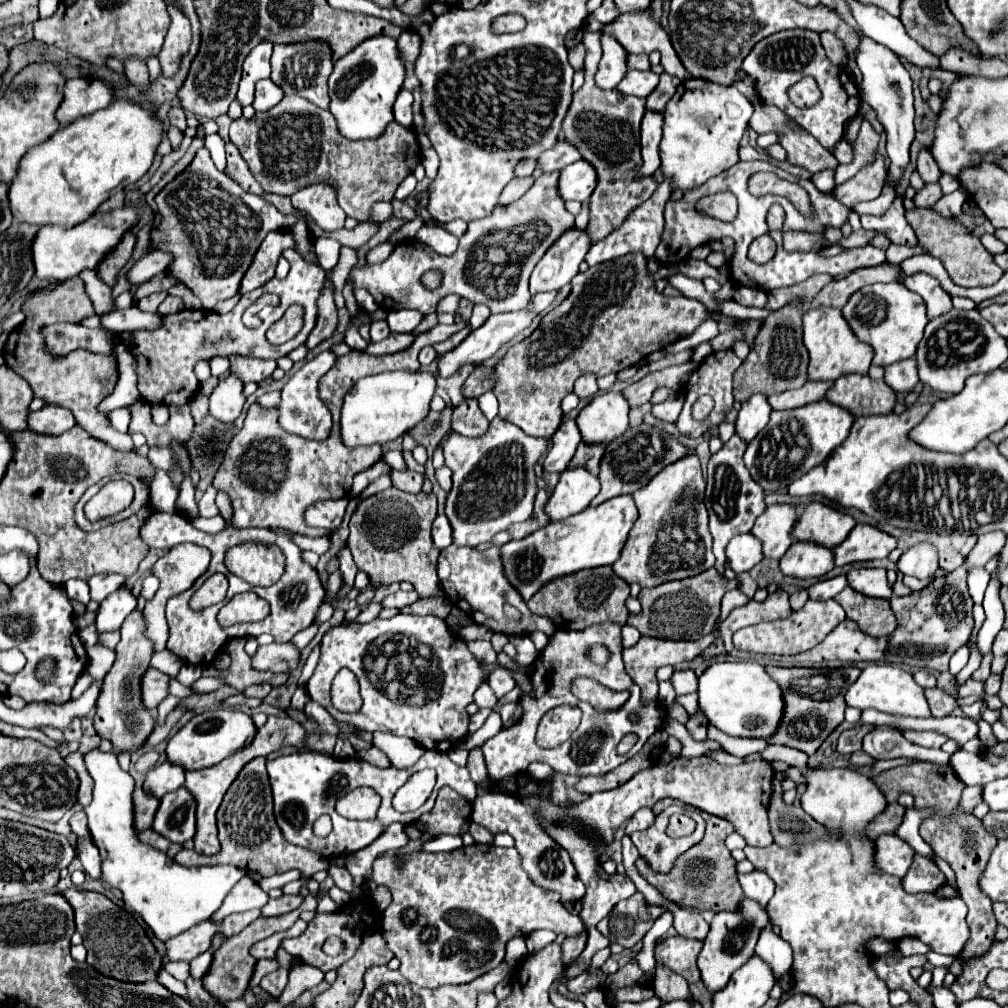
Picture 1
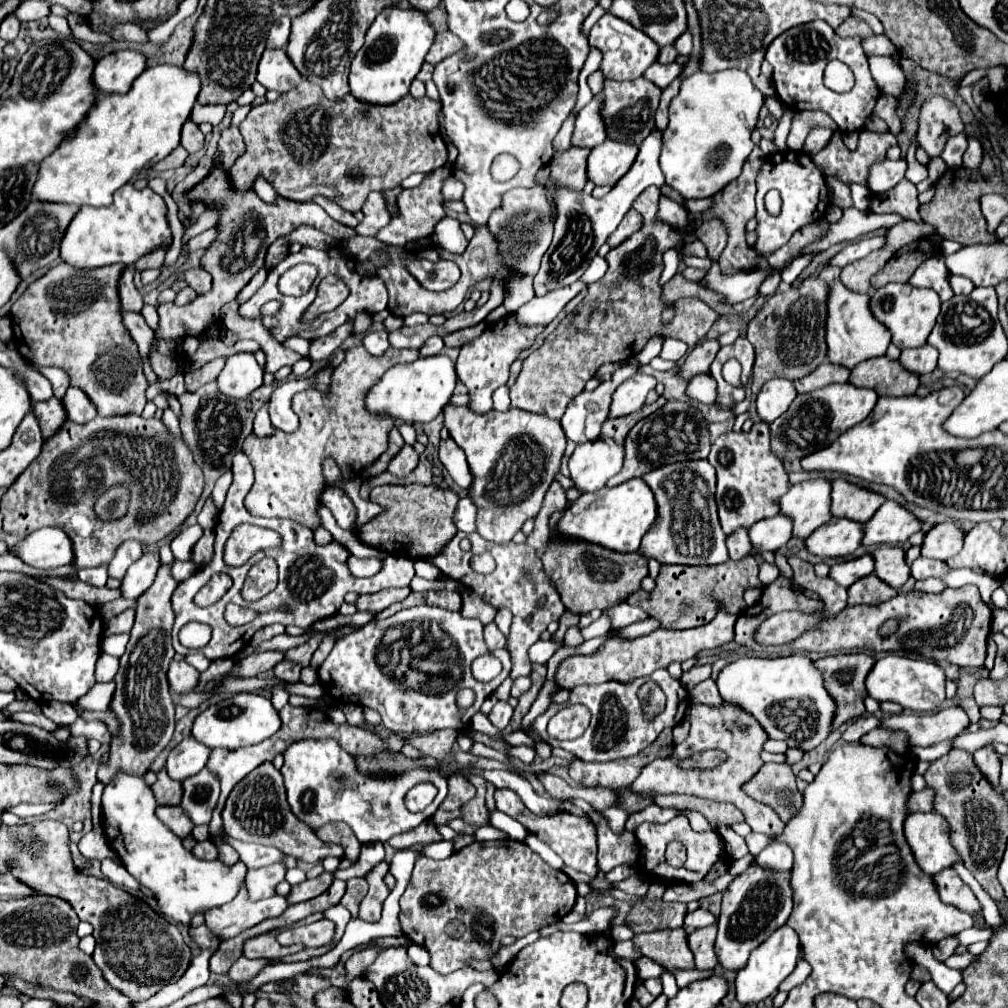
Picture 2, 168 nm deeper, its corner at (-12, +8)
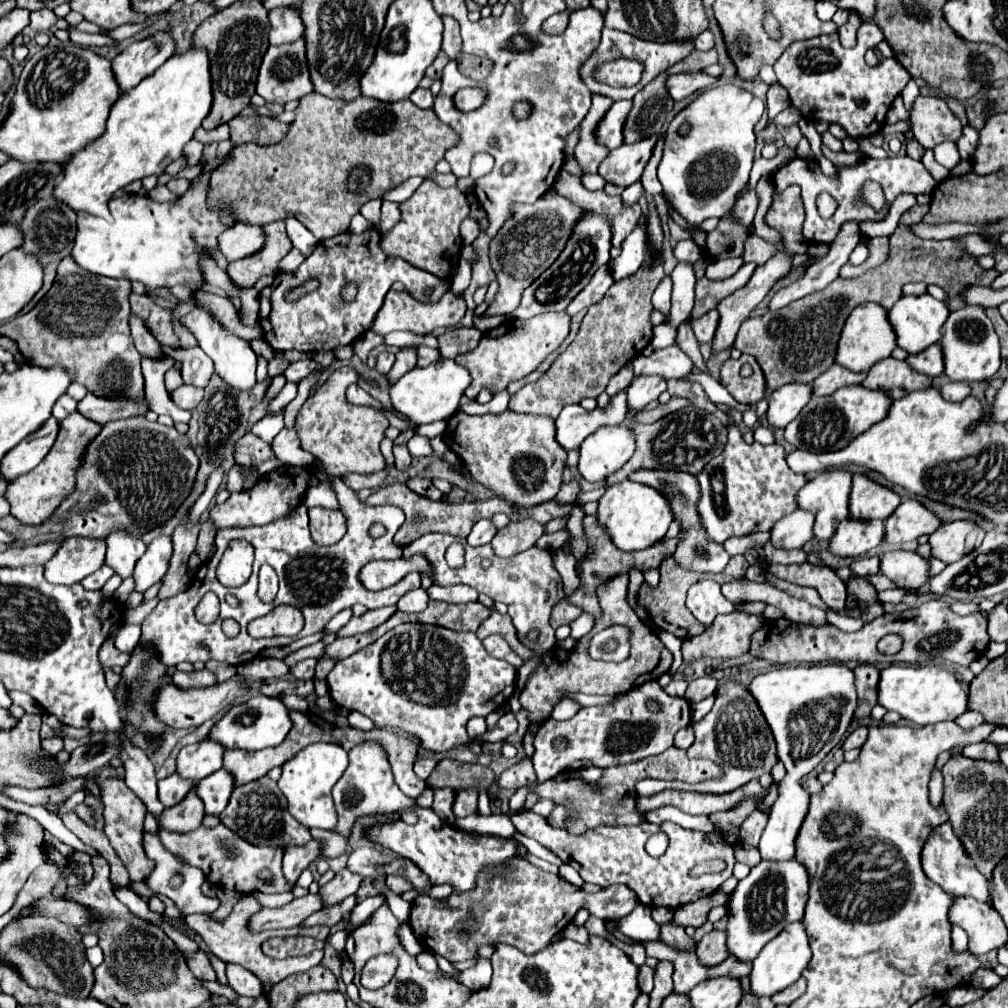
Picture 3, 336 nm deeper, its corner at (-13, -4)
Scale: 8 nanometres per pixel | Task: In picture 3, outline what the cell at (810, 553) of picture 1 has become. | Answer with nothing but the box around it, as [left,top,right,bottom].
[829,519,883,557]

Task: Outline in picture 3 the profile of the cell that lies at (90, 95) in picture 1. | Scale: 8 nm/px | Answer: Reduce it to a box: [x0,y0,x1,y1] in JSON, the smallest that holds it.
[111,33,175,93]

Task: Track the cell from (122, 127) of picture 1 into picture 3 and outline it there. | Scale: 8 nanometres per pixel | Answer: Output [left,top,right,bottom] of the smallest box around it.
[53,49,211,217]

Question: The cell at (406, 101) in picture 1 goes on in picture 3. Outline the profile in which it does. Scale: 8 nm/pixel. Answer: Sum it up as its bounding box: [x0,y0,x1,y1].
[411,87,433,109]

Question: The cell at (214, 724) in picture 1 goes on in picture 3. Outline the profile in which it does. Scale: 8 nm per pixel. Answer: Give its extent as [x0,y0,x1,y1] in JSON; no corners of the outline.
[209,695,291,751]

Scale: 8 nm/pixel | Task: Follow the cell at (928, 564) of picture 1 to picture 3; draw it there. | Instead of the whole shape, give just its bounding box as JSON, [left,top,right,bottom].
[931,521,985,565]

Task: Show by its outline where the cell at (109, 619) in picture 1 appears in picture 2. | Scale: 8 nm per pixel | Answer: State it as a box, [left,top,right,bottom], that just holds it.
[122,553,160,599]

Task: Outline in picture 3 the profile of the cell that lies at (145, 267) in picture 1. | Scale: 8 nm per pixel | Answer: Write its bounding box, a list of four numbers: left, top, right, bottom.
[217,225,263,261]

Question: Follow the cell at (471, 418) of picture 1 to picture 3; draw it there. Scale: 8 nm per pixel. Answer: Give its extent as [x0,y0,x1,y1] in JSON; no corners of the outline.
[455,313,569,399]

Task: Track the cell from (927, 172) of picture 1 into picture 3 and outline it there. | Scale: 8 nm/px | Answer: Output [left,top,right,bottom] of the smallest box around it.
[911,95,963,149]

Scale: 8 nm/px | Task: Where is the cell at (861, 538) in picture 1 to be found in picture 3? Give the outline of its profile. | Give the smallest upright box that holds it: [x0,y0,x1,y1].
[883,499,941,545]

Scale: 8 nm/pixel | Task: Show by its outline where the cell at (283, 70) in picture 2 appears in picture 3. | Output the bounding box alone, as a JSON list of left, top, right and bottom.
[257,37,313,103]

